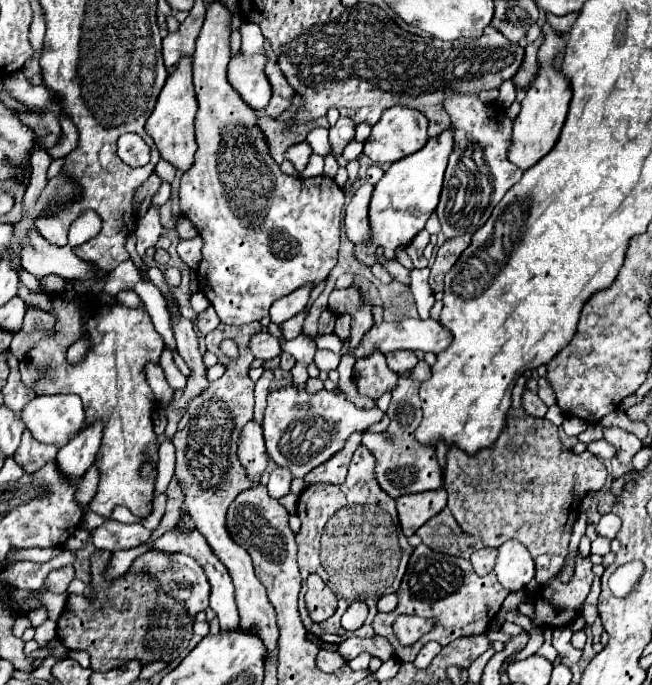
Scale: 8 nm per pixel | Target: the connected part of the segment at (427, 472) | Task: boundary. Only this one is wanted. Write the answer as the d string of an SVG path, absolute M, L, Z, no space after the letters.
M400 377L398 387L392 391L390 407L386 411L386 415L390 415L388 429L382 433L364 433L362 437L362 445L368 447L376 457L376 479L392 499L398 499L400 495L408 493L422 493L442 487L442 469L436 459L436 449L430 443L422 445L414 439L414 429L422 421L418 387L418 381Z

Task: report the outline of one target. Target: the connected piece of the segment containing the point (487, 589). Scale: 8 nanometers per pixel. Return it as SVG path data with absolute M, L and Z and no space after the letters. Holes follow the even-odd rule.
M418 545L410 557L410 563L406 567L406 575L398 587L398 607L390 613L378 613L374 617L372 627L374 627L374 631L378 631L378 635L384 635L392 643L394 655L400 661L414 661L416 655L420 653L420 649L430 641L438 641L440 645L448 645L450 641L454 641L456 637L462 637L462 635L486 633L488 625L492 623L492 619L496 617L498 609L502 607L502 603L508 595L510 595L510 591L506 591L506 587L502 587L498 583L494 573L478 577L474 573L470 561L460 559L460 557L434 553L426 545ZM402 613L410 613L410 615L414 613L420 617L436 617L438 625L434 627L432 633L424 635L418 643L414 643L410 647L402 647L392 633L392 623Z

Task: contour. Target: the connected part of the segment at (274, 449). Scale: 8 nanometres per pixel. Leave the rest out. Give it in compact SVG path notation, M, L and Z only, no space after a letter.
M286 387L268 395L262 427L270 459L276 465L288 469L292 477L306 477L306 473L338 453L354 431L366 431L382 417L384 411L378 407L372 407L368 411L356 409L350 401L344 399L344 393L334 395L326 389L318 393L306 393L304 389Z

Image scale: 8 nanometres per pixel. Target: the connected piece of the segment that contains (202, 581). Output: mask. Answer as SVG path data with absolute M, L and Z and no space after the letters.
M148 551L140 557L134 559L134 563L130 565L128 573L148 573L158 581L160 591L164 591L166 595L172 595L178 603L184 603L188 615L194 619L196 613L204 611L208 607L208 595L210 595L210 585L208 579L202 571L202 567L188 555L184 553L164 553L164 551Z

